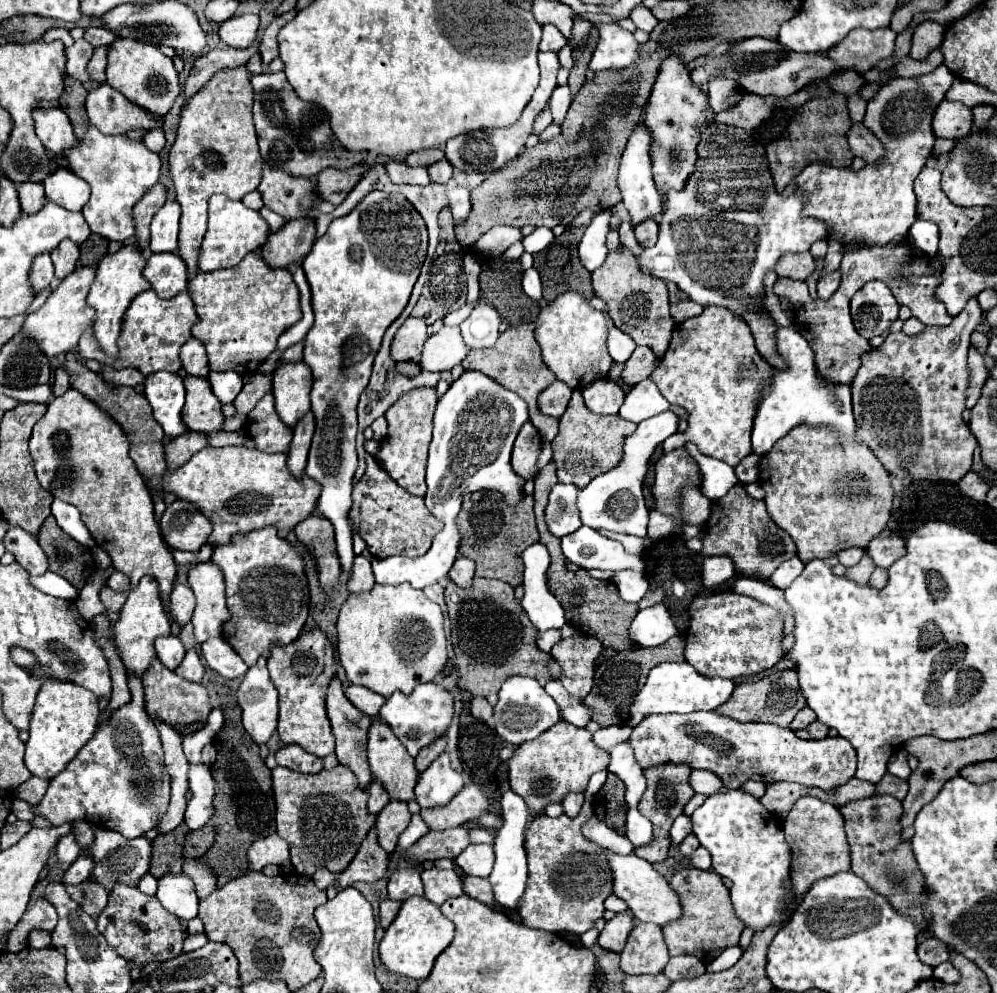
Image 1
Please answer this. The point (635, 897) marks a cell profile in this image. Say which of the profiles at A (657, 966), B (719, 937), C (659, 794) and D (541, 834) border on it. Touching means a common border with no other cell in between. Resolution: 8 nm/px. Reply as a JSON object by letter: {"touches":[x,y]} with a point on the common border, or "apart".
{"A":{"touches":[652,923]},"B":{"touches":[679,900]},"C":{"touches":[643,858]},"D":{"touches":[610,871]}}

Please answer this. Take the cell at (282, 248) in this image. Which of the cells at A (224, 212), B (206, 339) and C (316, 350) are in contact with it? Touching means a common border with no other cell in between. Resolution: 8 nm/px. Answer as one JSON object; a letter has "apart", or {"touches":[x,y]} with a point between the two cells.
{"A":{"touches":[264,243]},"B":{"touches":[268,264]},"C":{"touches":[308,252]}}

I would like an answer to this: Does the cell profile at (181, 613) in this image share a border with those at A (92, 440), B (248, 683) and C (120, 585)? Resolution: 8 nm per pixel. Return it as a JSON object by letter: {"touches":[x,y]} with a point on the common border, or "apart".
{"A":{"touches":[170,594]},"B":"apart","C":"apart"}

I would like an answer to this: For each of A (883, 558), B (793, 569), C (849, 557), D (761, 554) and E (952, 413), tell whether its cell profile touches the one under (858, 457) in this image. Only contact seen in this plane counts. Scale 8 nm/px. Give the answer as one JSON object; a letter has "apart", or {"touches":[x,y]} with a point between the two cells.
{"A":{"touches":[875,537]},"B":{"touches":[800,558]},"C":{"touches":[851,547]},"D":{"touches":[780,527]},"E":{"touches":[875,456]}}

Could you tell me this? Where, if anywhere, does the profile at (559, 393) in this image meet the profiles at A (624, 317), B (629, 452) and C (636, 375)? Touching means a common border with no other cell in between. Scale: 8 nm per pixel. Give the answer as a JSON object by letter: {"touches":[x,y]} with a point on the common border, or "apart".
{"A":"apart","B":"apart","C":"apart"}

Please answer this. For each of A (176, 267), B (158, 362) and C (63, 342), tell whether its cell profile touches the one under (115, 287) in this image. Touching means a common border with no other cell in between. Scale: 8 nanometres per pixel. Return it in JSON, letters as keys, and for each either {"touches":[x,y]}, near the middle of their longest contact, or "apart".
{"A":{"touches":[144,276]},"B":{"touches":[120,328]},"C":{"touches":[88,294]}}

